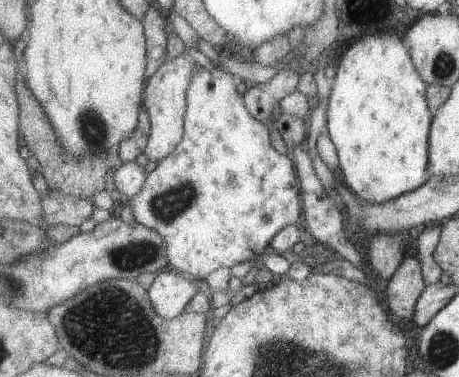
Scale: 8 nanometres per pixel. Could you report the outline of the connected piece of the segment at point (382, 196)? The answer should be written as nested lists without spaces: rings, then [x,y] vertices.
[[[375,34],[375,36],[365,36],[357,40],[347,52],[340,58],[337,64],[337,73],[333,78],[334,85],[329,94],[329,105],[327,106],[327,124],[325,131],[330,135],[335,144],[335,154],[340,158],[340,174],[346,178],[348,188],[360,196],[365,203],[383,204],[392,198],[401,197],[402,194],[410,193],[416,188],[423,186],[430,180],[430,132],[434,115],[429,99],[427,98],[428,84],[419,74],[414,58],[411,56],[409,45],[405,37],[398,34]]]

